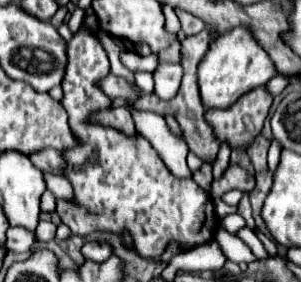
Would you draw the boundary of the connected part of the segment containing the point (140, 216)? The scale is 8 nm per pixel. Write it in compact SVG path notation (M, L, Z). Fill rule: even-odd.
M81 26L77 34L69 40L69 66L67 66L67 76L63 80L63 100L61 100L61 104L69 114L71 130L81 140L81 148L63 154L69 164L65 174L75 190L75 202L57 200L55 212L59 214L63 224L71 228L73 234L81 234L81 236L91 234L95 230L123 232L127 228L133 236L135 250L145 258L159 258L171 240L181 242L185 248L193 248L209 242L217 228L217 214L211 196L203 188L199 188L193 180L175 178L161 160L161 156L157 154L157 150L151 146L151 142L141 134L127 136L121 130L115 130L113 126L99 126L97 122L91 122L93 112L111 108L111 98L107 98L103 90L99 90L99 78L105 78L107 74L109 74L109 60L105 50L101 48L97 36L89 28Z

